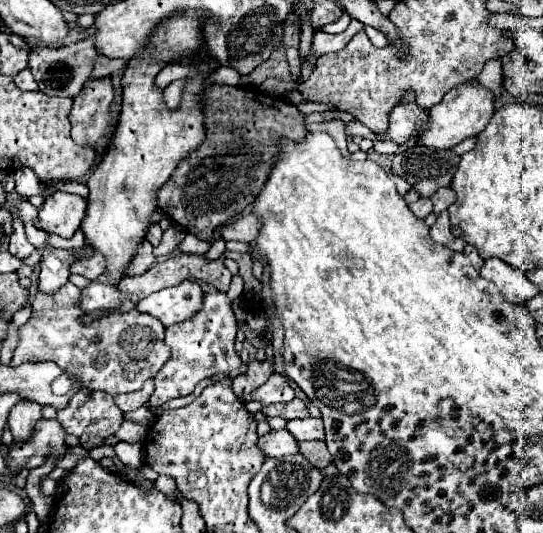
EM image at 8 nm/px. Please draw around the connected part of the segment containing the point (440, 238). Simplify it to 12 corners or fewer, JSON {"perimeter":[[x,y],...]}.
{"perimeter":[[449,213],[437,215],[431,239],[449,249],[463,251],[463,239],[451,235]]}

